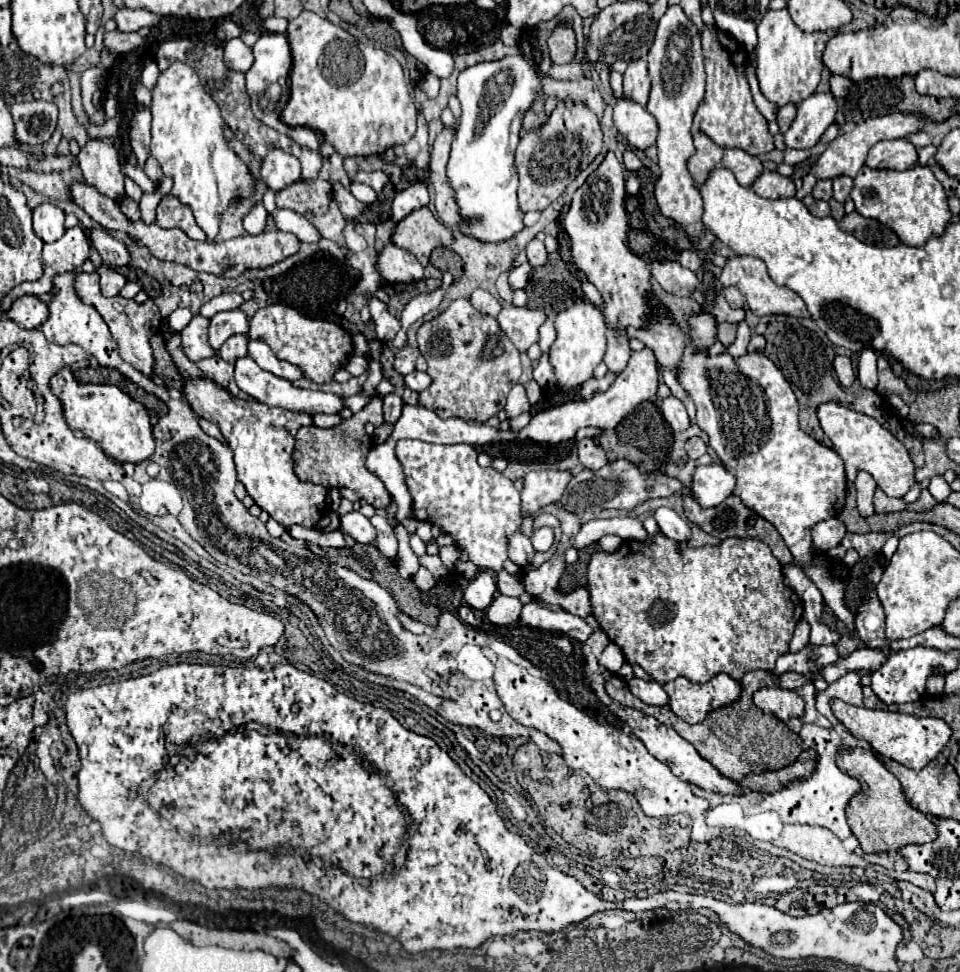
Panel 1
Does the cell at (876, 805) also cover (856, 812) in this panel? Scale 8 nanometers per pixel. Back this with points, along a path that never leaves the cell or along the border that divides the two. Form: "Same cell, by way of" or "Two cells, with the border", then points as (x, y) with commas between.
Same cell, by way of (866, 811)

